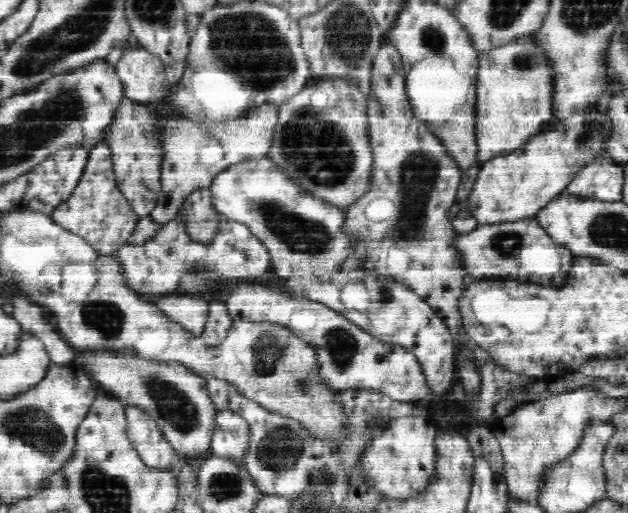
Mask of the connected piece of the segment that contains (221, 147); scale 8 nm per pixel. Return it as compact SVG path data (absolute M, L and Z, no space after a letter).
M263 104L256 107L252 113L248 111L245 116L238 119L216 122L181 119L176 115L162 115L162 144L163 164L161 165L161 194L156 207L149 217L156 225L164 225L177 217L182 204L194 190L209 188L214 177L231 166L247 160L260 160L268 156L274 129L278 125L279 107L274 104Z

